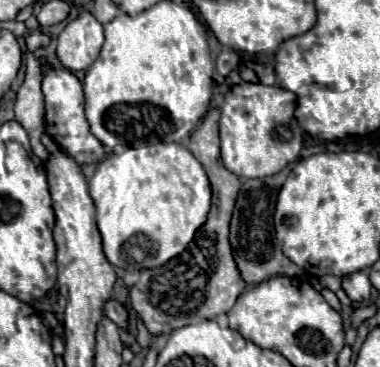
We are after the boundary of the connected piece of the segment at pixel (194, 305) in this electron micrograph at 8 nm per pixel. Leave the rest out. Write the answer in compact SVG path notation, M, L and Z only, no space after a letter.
M210 111L202 125L192 133L188 149L202 163L212 185L212 209L206 223L198 229L188 247L166 265L156 269L142 269L138 283L130 289L130 301L134 311L144 321L150 335L168 335L174 329L196 323L198 319L212 319L216 315L228 313L236 303L238 295L246 289L244 279L234 263L228 227L232 209L238 197L240 179L230 173L220 161L220 137L218 137L218 119L220 111Z

